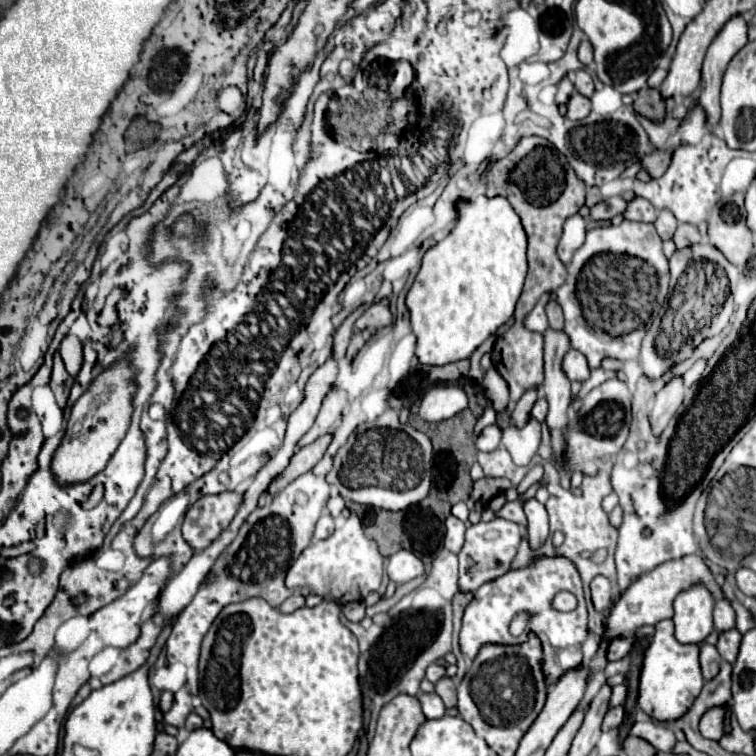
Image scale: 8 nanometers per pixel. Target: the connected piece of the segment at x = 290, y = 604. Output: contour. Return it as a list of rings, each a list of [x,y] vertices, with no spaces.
[[[291,595],[281,607],[279,607],[279,611],[281,613],[293,613],[295,609],[299,609],[299,607],[303,607],[305,605],[305,597],[303,595]]]

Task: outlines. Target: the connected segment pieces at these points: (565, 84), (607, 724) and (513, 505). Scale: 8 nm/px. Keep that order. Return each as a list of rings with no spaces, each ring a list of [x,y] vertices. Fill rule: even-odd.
[[[565,77],[565,79],[561,79],[561,83],[557,85],[557,103],[567,103],[567,99],[571,97],[571,93],[573,93],[573,83]]]
[[[613,707],[613,709],[607,711],[601,729],[603,729],[603,731],[607,731],[607,729],[615,729],[615,727],[621,725],[621,721],[623,721],[623,707]]]
[[[515,499],[515,501],[505,503],[503,509],[501,509],[497,515],[503,517],[503,519],[509,519],[509,521],[521,525],[521,527],[527,525],[527,517],[525,517],[525,513],[523,513],[523,501],[521,501],[521,499]]]

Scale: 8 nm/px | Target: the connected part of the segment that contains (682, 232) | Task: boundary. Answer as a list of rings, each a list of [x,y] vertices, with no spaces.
[[[681,223],[675,231],[675,237],[673,237],[677,249],[683,249],[683,247],[689,247],[693,243],[699,243],[701,241],[701,235],[699,235],[699,229],[693,227],[693,225],[687,225],[687,223]]]

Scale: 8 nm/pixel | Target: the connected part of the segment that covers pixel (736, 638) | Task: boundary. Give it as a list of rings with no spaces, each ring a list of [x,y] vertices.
[[[729,629],[729,631],[723,631],[719,635],[719,641],[717,641],[717,649],[719,649],[719,655],[729,661],[729,663],[735,663],[737,659],[737,653],[739,653],[739,645],[741,645],[741,633],[737,629]]]

